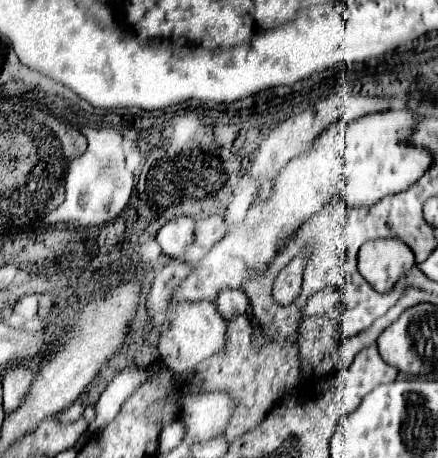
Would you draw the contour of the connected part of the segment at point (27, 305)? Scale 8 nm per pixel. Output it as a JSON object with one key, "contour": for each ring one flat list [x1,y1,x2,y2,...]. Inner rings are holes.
{"contour":[[26,295,16,303,16,313,20,313,24,319,32,319,36,317,36,309,38,309,38,299,36,295]]}

